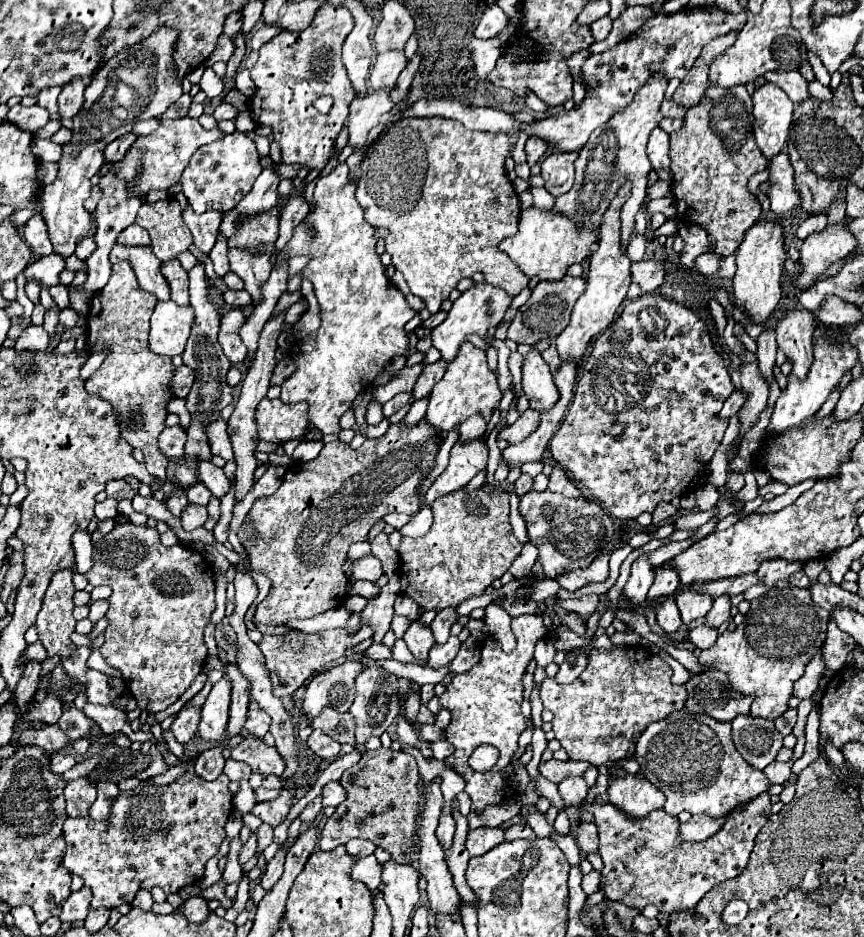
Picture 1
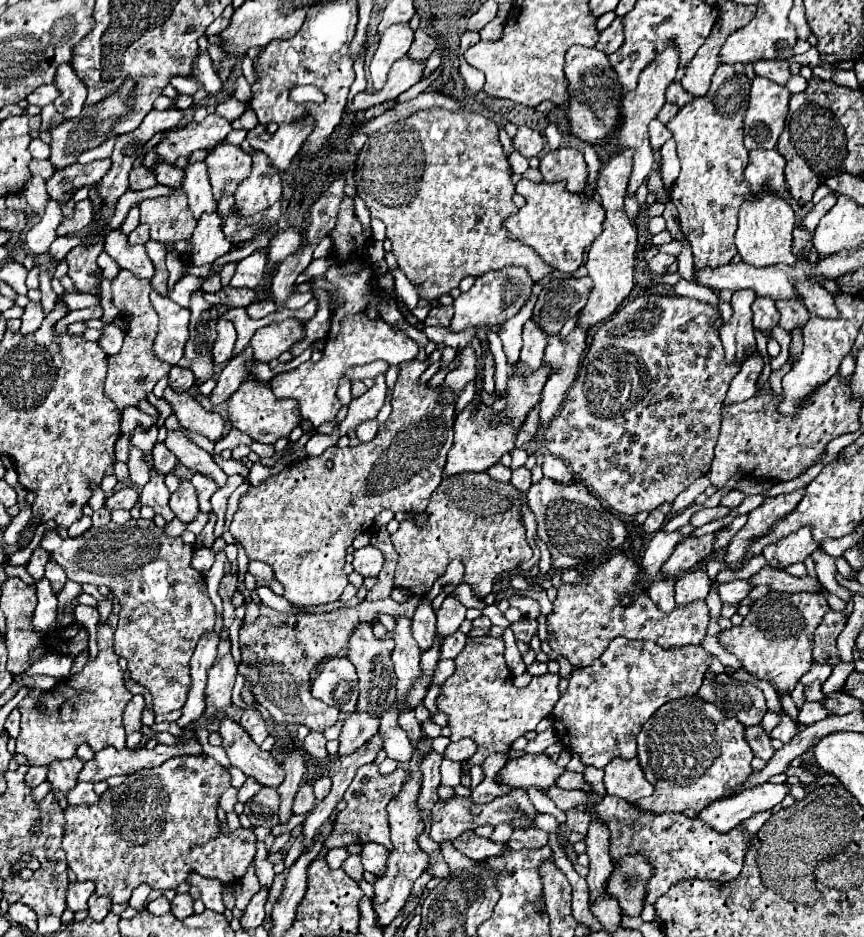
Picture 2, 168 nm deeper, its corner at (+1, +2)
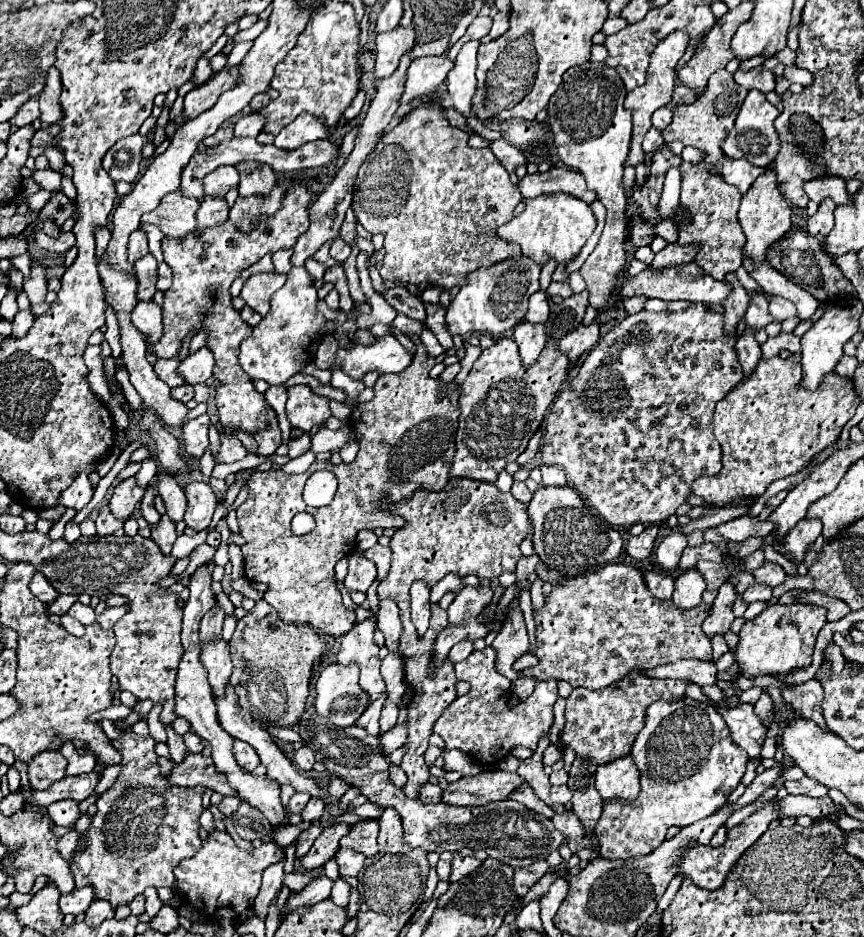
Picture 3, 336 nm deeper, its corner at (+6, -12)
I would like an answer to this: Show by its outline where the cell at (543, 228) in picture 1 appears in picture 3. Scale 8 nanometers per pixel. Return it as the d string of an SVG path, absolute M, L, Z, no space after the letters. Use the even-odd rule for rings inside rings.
M569 194L537 196L537 198L525 200L525 204L527 208L523 210L523 214L515 216L513 220L509 220L499 228L499 236L507 242L519 244L523 250L523 256L531 258L541 266L547 264L549 260L555 260L557 264L571 262L581 252L581 248L585 246L585 242L589 240L597 224L589 204Z

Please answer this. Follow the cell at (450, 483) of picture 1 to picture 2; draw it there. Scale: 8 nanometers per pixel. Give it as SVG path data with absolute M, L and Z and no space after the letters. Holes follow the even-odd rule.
M516 364L512 374L508 376L506 394L496 394L496 400L492 406L486 406L484 402L470 402L464 410L458 412L456 424L454 424L454 446L448 452L448 462L444 472L448 476L462 474L462 472L486 472L490 466L494 466L502 454L514 450L518 428L524 424L528 412L542 400L542 388L552 374L552 368L542 364L536 372L528 370L524 364Z

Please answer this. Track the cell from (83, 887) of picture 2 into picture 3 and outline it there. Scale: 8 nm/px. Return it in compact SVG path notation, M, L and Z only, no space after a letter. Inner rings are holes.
M85 886L79 890L73 890L71 894L63 894L59 900L59 908L63 914L81 914L89 908L93 902L93 888Z

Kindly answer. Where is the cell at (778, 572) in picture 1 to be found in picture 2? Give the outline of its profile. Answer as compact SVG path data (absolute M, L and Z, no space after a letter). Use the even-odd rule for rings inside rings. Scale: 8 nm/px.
M804 526L798 532L792 532L792 536L784 536L782 540L768 544L762 554L766 560L778 560L784 568L794 562L804 562L806 556L810 556L814 550L818 550L816 540L810 534L810 528Z

